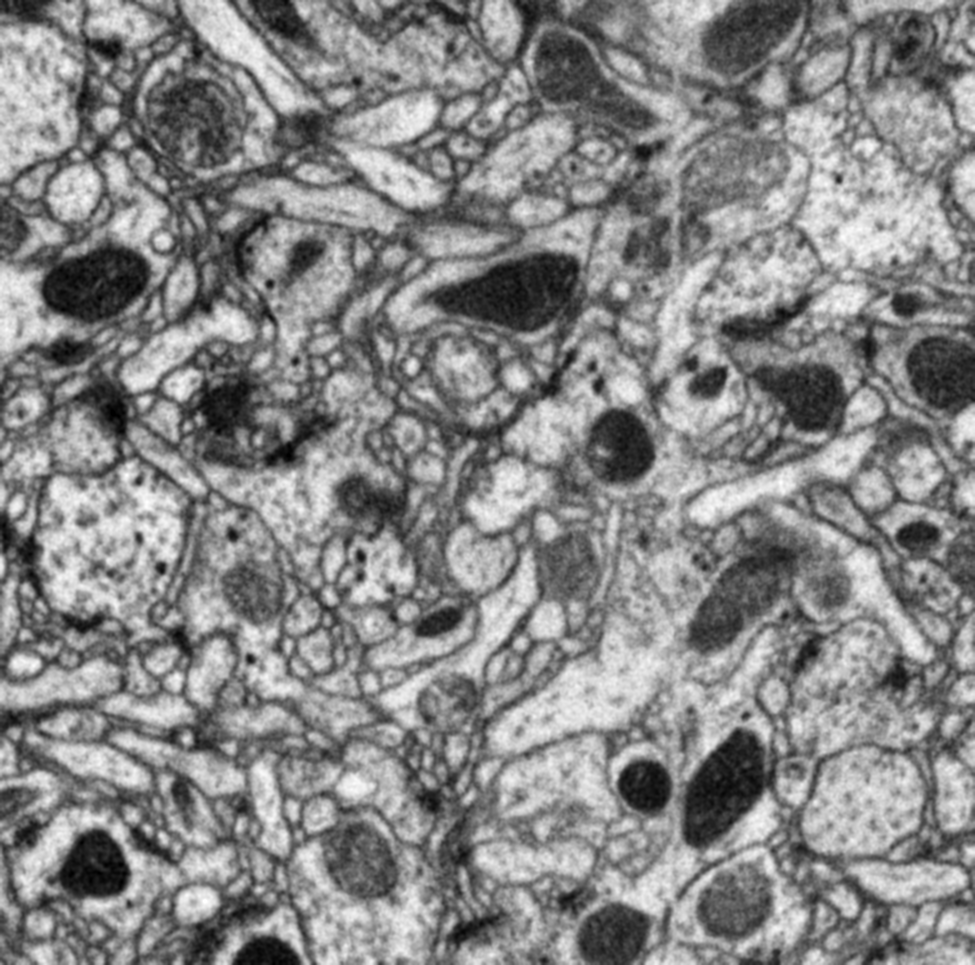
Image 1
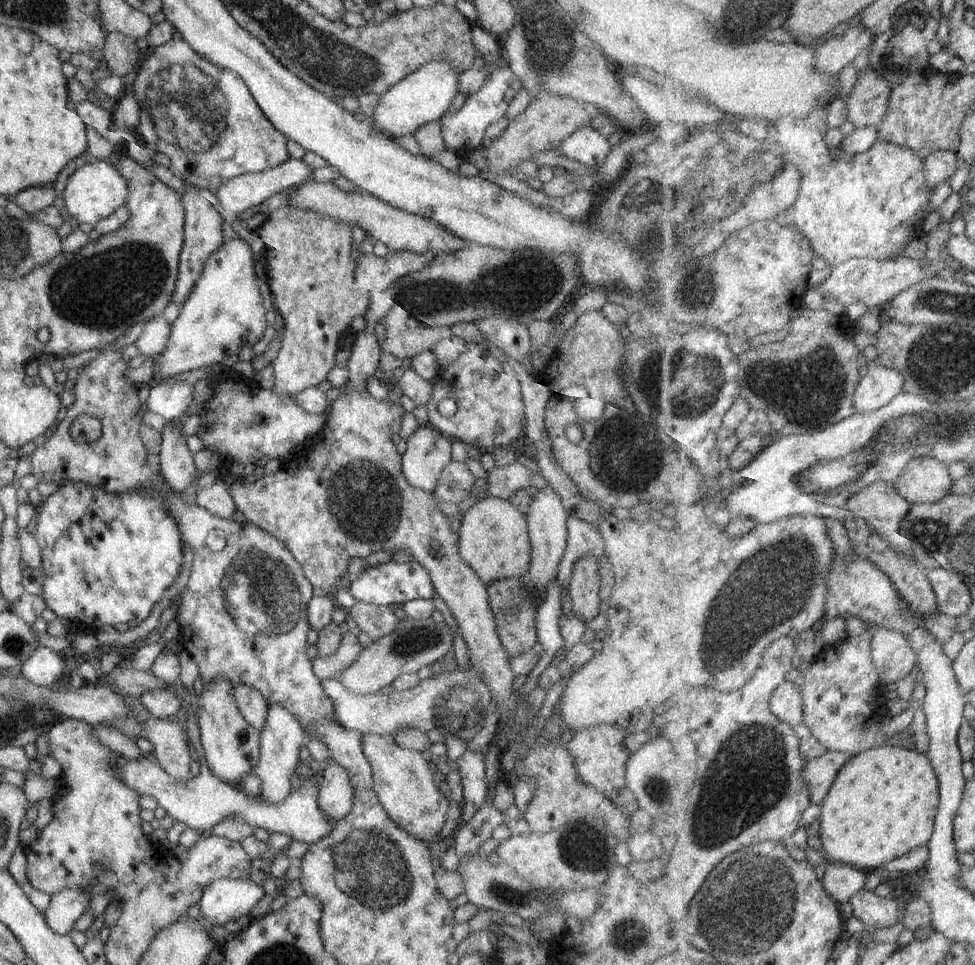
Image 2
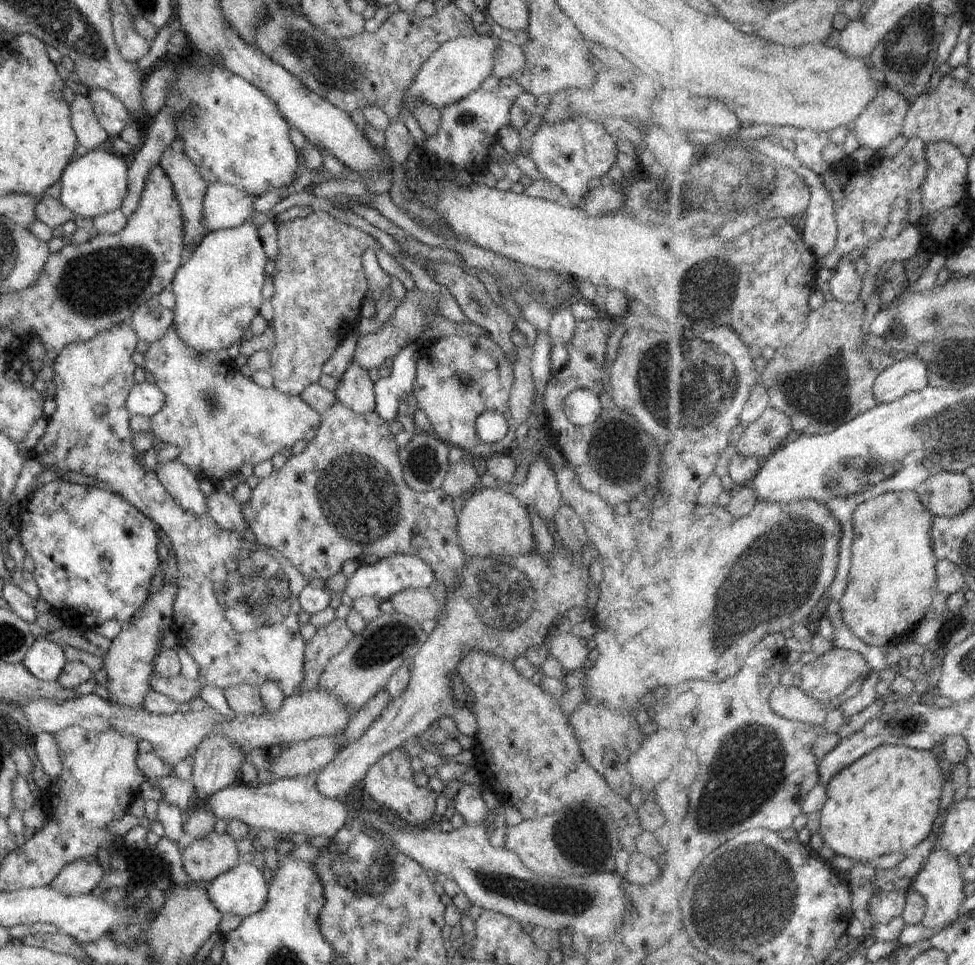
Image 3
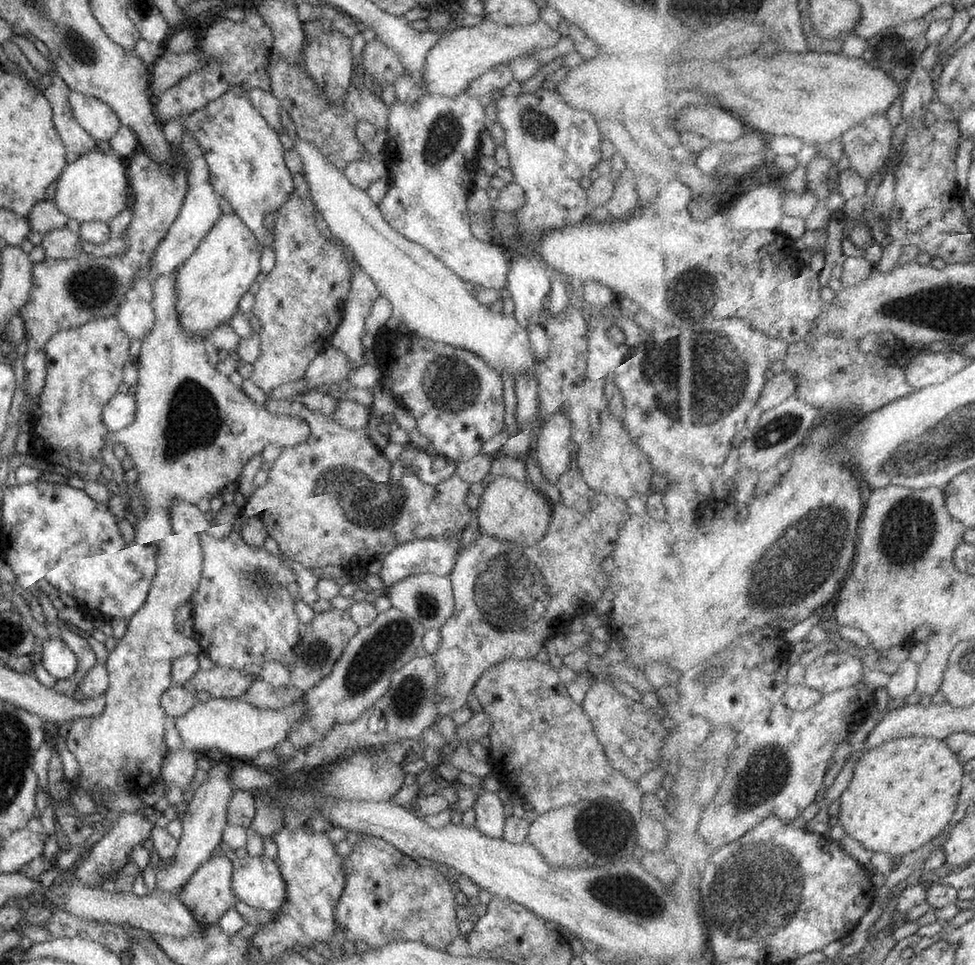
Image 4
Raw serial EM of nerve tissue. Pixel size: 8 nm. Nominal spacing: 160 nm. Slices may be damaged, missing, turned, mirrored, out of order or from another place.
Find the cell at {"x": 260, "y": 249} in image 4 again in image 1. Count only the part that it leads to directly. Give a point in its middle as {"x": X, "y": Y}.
{"x": 218, "y": 319}

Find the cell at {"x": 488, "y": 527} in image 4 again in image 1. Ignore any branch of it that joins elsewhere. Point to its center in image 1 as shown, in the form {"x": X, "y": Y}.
{"x": 476, "y": 564}

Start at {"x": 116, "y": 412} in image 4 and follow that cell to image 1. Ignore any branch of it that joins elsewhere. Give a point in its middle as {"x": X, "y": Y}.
{"x": 181, "y": 384}

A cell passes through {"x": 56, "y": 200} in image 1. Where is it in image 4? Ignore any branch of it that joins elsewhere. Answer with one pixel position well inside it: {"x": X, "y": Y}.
{"x": 94, "y": 189}

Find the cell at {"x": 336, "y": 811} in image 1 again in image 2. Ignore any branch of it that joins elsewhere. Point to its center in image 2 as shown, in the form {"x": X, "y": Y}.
{"x": 335, "y": 798}

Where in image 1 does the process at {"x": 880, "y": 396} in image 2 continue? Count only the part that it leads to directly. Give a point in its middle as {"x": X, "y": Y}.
{"x": 866, "y": 407}

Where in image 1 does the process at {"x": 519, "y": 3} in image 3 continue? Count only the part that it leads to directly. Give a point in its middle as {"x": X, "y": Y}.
{"x": 503, "y": 32}

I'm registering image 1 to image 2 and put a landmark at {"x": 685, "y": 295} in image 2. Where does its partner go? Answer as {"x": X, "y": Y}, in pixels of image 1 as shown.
{"x": 693, "y": 299}

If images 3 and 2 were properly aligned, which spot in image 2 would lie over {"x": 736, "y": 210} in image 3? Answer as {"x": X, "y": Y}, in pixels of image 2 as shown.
{"x": 728, "y": 206}

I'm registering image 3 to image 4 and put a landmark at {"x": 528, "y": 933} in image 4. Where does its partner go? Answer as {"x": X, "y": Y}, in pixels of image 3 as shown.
{"x": 517, "y": 938}

